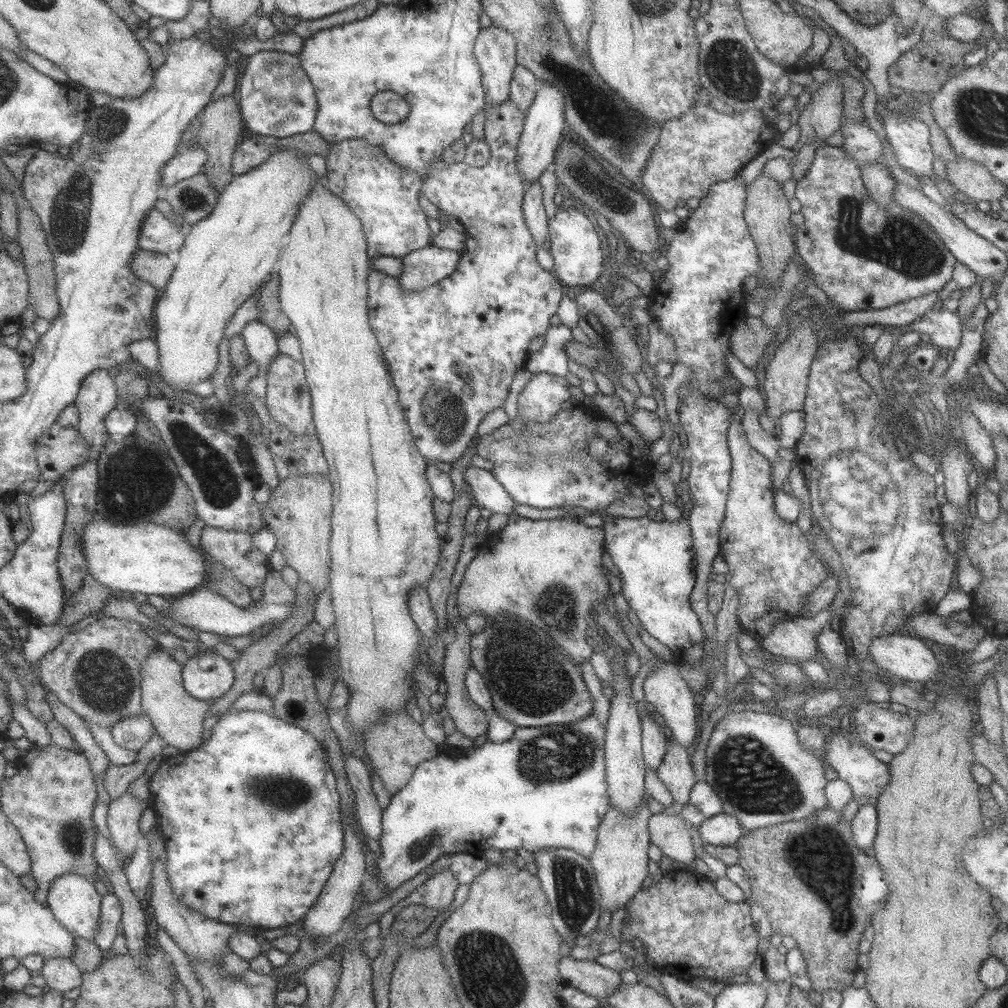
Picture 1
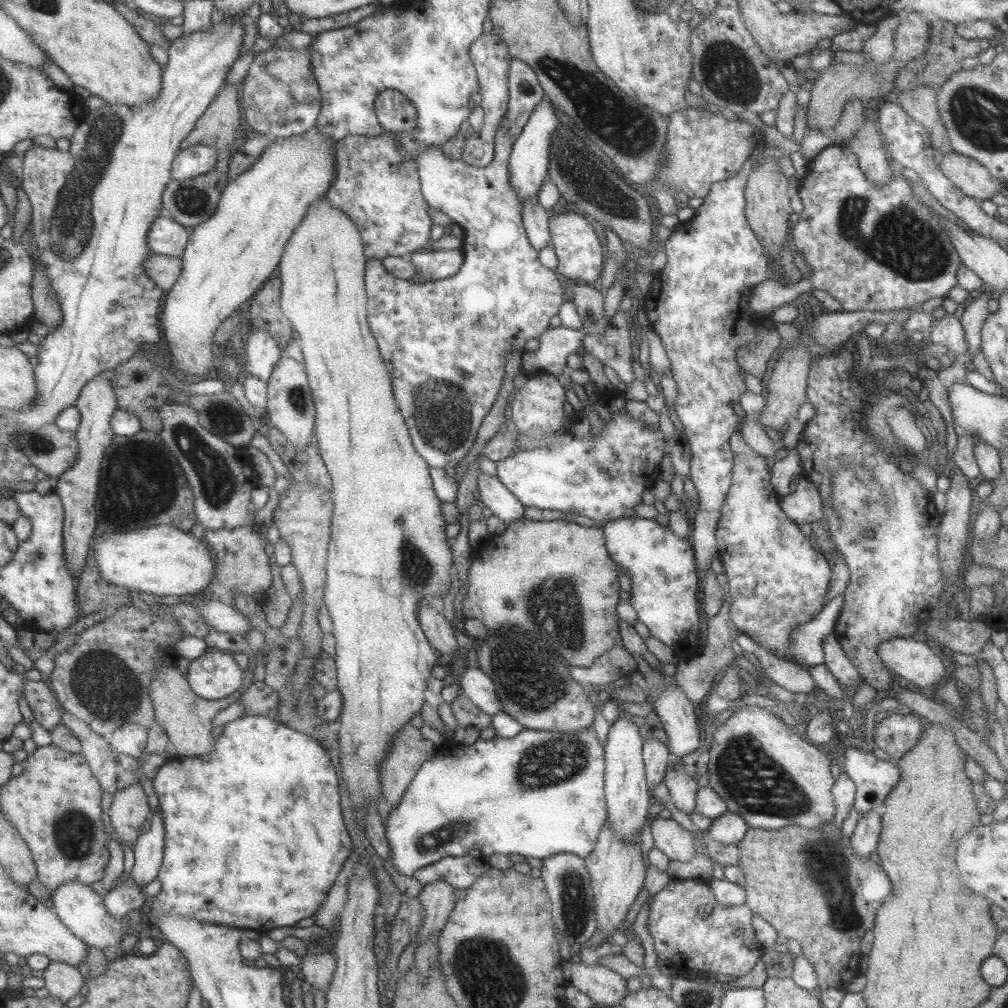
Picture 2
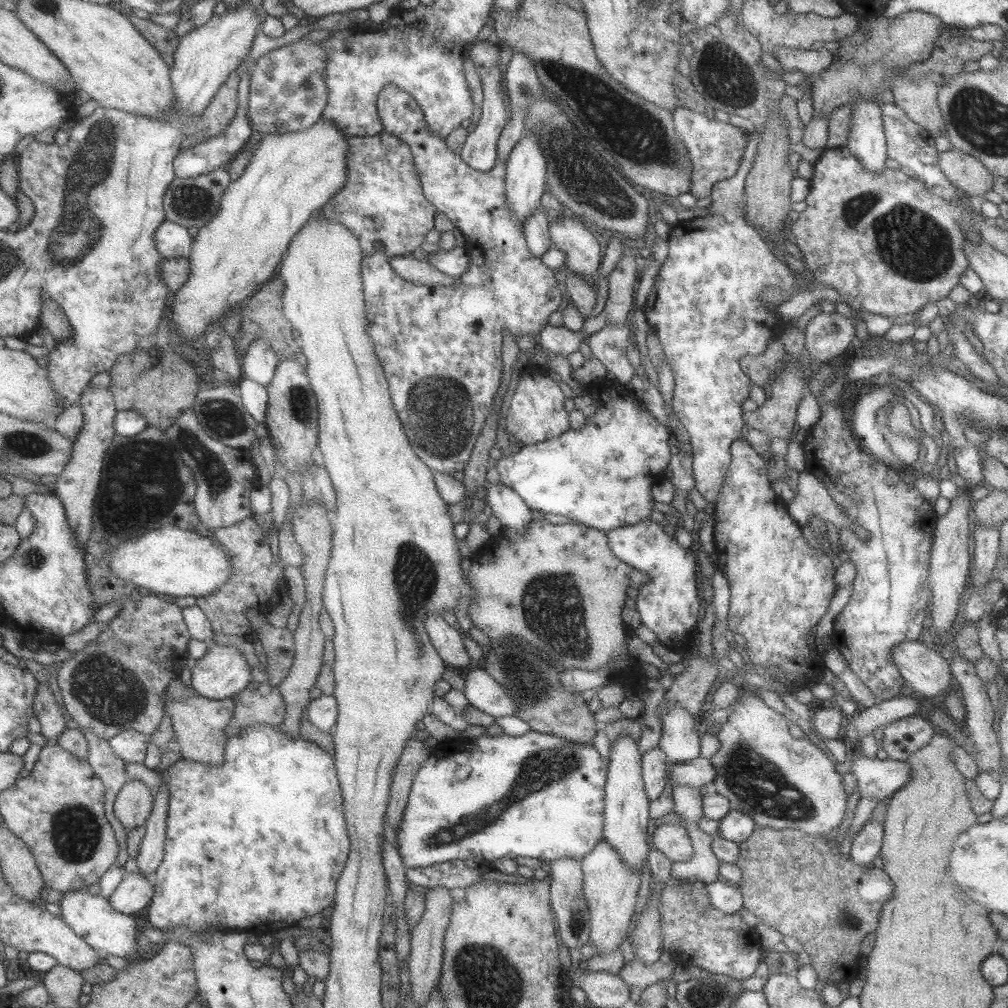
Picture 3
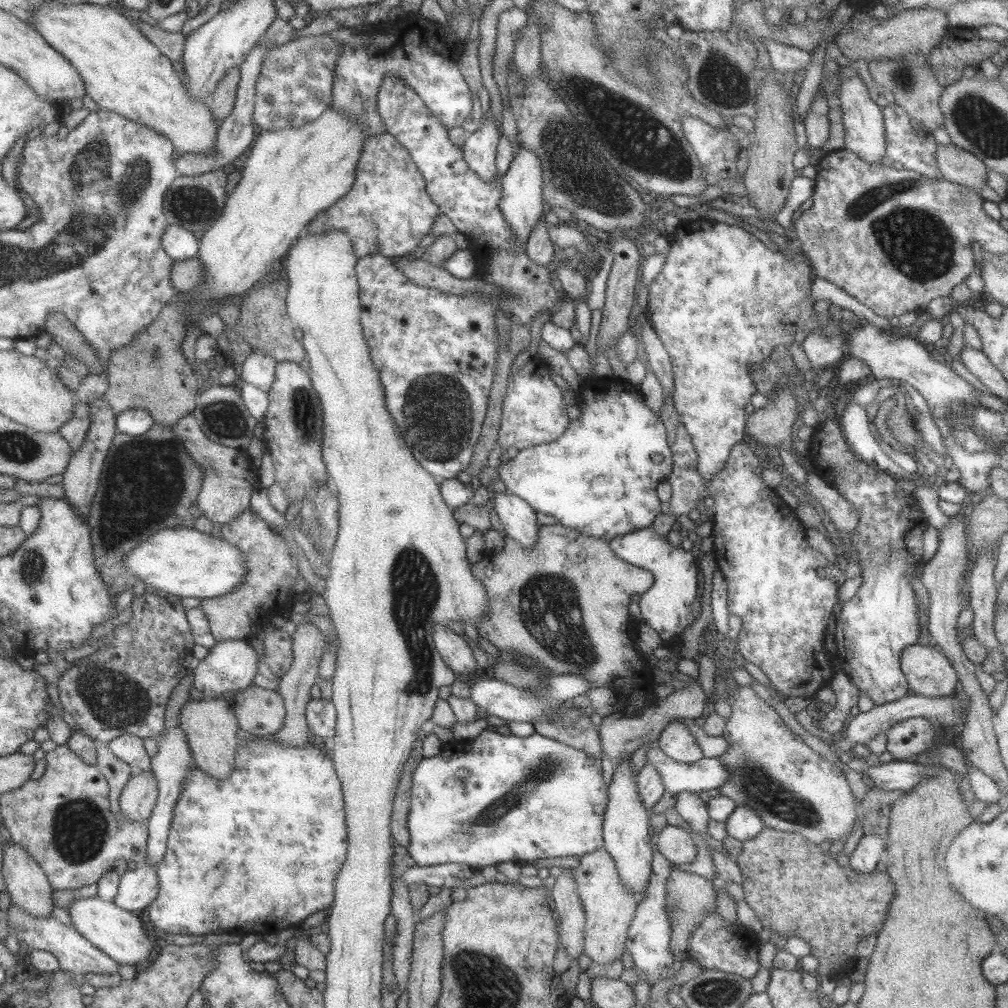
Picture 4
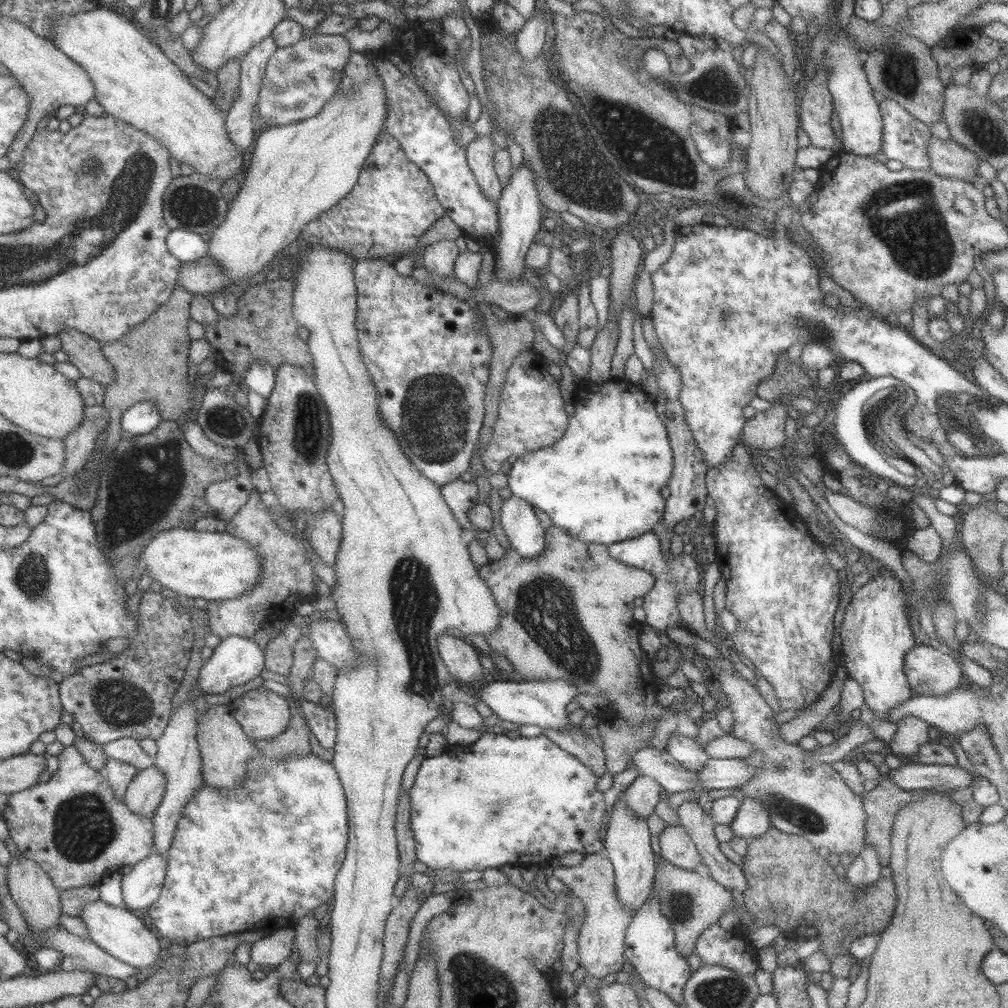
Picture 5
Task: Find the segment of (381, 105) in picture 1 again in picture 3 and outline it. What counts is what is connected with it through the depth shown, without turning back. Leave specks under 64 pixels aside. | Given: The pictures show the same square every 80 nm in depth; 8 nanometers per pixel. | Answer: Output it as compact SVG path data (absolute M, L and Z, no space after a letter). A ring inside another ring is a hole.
M388 84L384 86L377 95L374 113L378 115L381 124L381 130L388 132L390 135L400 138L410 149L414 166L418 170L419 180L421 183L423 196L429 204L435 207L437 212L443 213L454 227L457 227L464 237L464 249L469 255L469 264L467 268L459 274L452 282L452 285L414 285L412 282L399 278L388 263L382 251L375 251L373 254L365 255L361 259L361 278L362 291L365 303L366 331L373 343L373 352L375 358L383 370L383 376L387 380L389 398L391 406L395 410L395 414L401 422L401 426L405 432L407 440L413 449L413 452L429 467L432 471L452 474L455 471L463 470L465 462L469 460L473 445L483 427L483 422L489 410L492 408L496 391L502 381L502 361L500 358L501 338L503 338L503 330L508 330L513 334L514 338L520 338L524 334L539 333L540 330L548 324L549 315L559 310L566 300L564 294L557 289L557 281L553 277L553 272L547 266L541 263L540 258L536 257L526 245L522 224L514 212L508 207L505 196L505 173L506 164L496 162L489 170L478 171L464 167L460 154L449 152L445 146L443 138L439 138L434 132L427 130L421 109L418 107L416 100L405 91Z

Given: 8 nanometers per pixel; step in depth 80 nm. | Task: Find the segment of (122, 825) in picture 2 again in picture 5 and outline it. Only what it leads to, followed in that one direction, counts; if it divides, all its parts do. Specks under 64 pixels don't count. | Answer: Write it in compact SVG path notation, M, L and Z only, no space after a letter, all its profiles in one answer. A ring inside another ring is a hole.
M152 764L149 768L140 769L133 775L122 801L133 814L151 818L162 797L163 789L163 773Z

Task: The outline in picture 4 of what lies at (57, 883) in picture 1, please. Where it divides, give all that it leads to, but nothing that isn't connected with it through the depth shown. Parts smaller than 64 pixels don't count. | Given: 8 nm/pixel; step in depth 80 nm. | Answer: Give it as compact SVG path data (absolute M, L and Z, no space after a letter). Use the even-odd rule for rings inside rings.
M97 896L73 900L66 910L69 913L72 927L95 948L104 952L109 958L121 964L136 966L145 965L146 958L151 956L153 940L150 934L141 928L141 920L137 913L122 910L107 900Z

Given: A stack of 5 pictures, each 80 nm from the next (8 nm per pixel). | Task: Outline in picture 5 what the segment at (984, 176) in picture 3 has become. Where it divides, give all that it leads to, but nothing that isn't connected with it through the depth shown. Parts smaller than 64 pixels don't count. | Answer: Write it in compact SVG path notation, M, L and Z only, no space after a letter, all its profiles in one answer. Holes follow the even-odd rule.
M930 136L927 158L929 158L929 168L937 176L972 182L978 175L978 159L970 150L950 138L943 141Z

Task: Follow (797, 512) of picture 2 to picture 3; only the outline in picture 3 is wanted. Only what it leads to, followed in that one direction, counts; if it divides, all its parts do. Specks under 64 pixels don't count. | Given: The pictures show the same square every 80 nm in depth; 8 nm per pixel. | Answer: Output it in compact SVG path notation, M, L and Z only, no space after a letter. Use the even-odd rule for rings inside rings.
M801 471L791 479L795 497L786 502L785 510L801 527L807 525L810 516L829 521L837 527L855 526L848 516L833 503L824 484L808 471Z

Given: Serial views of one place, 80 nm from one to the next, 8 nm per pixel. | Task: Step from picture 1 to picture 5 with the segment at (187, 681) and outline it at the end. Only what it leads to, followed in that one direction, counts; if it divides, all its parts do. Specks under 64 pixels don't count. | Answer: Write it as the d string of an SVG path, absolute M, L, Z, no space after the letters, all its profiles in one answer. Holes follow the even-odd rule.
M230 635L221 639L219 644L212 648L211 656L201 665L195 681L203 694L221 694L231 686L249 682L259 675L263 668L264 651L257 647L254 640Z

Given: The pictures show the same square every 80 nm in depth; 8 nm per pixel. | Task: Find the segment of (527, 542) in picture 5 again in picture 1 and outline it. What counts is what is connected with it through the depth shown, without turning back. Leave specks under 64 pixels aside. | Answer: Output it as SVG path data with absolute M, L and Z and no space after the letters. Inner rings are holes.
M469 465L463 472L463 480L477 508L507 515L512 512L515 501L489 471Z

